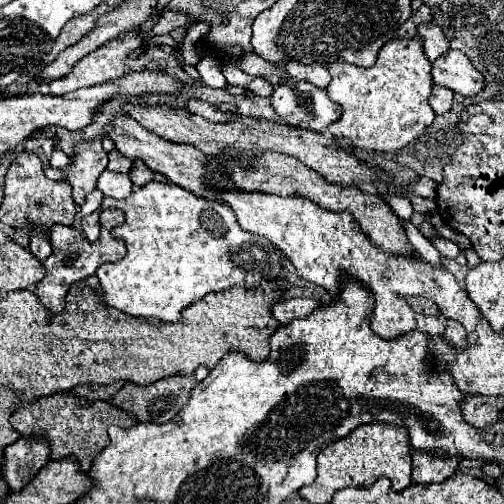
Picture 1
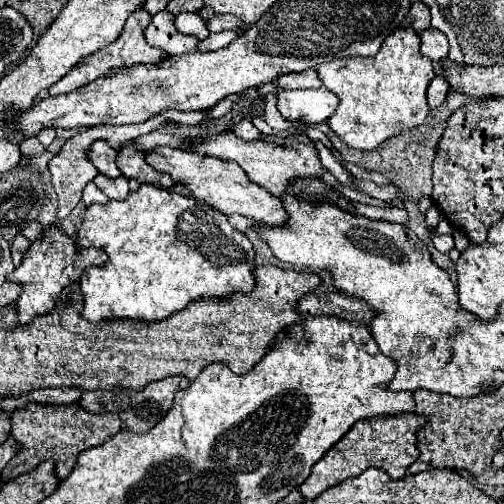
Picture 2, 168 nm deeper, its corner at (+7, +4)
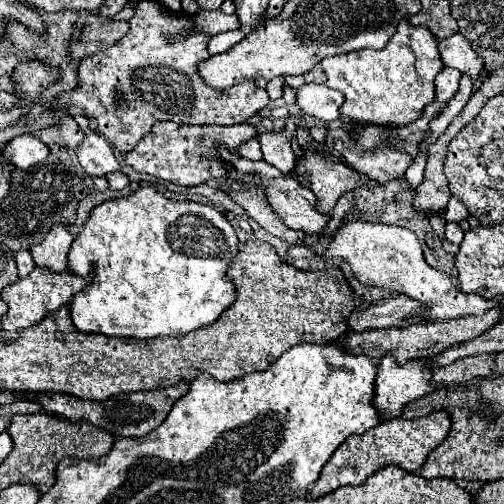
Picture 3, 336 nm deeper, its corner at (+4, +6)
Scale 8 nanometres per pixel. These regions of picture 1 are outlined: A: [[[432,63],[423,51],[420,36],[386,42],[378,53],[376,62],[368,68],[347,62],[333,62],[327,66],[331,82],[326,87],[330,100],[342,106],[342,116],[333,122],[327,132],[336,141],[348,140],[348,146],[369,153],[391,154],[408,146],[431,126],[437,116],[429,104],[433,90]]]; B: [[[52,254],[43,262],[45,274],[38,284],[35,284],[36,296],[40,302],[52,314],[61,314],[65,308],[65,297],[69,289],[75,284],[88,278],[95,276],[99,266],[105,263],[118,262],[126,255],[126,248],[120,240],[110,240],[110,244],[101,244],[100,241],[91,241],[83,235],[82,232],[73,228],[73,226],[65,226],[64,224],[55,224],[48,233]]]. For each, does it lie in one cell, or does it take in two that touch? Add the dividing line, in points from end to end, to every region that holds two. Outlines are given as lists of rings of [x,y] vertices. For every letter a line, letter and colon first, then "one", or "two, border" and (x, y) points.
A: one
B: one

